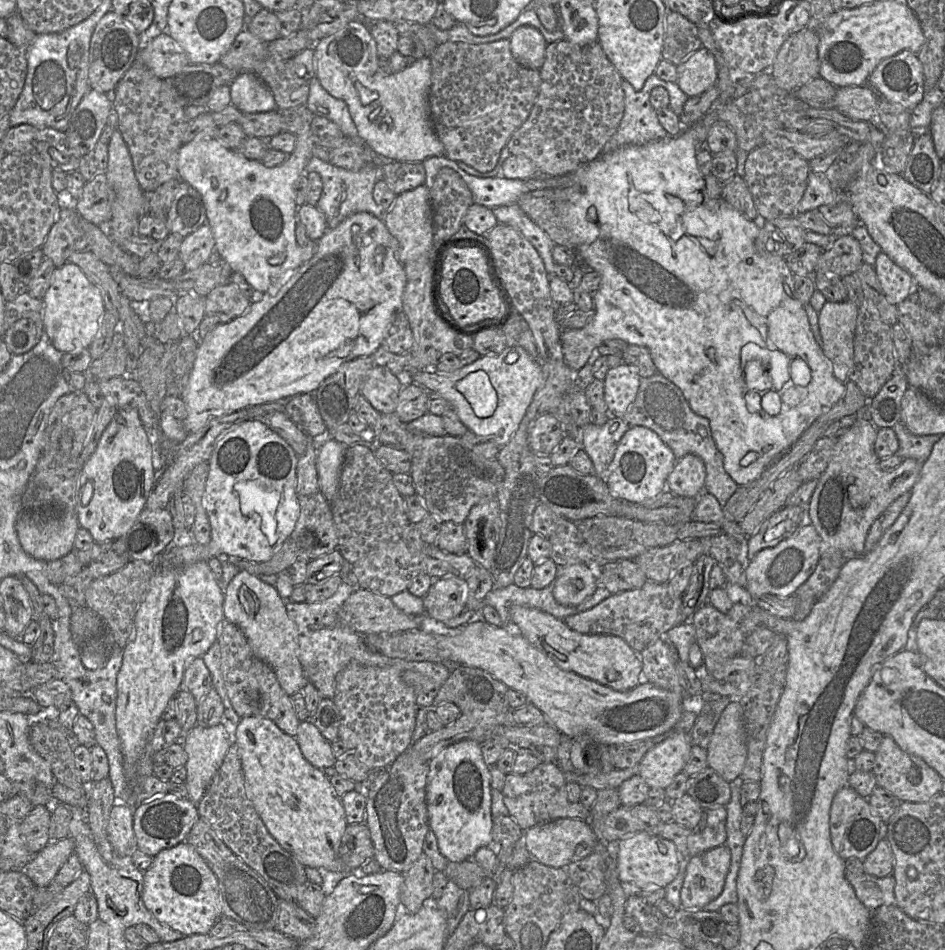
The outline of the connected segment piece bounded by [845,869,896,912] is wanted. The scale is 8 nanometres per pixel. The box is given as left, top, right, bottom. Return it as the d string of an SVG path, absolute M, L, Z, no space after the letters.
M846 869L845 877L852 885L857 898L872 912L883 905L895 905L895 878L888 875L883 878L863 873L854 874Z

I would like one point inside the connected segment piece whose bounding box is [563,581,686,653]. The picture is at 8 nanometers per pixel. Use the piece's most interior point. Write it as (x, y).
(640, 616)

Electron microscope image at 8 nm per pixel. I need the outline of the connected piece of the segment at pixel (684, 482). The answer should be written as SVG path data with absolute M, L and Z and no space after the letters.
M687 454L676 460L673 471L667 479L667 490L674 495L699 498L705 490L706 470L703 460Z

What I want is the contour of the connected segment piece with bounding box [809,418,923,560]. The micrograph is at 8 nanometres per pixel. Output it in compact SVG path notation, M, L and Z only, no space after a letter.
M859 418L845 430L838 431L835 452L818 479L809 502L809 518L821 538L820 555L841 550L846 559L864 552L865 541L873 522L900 495L911 491L923 463L905 458L891 471L883 471L874 451L878 428L867 418Z

